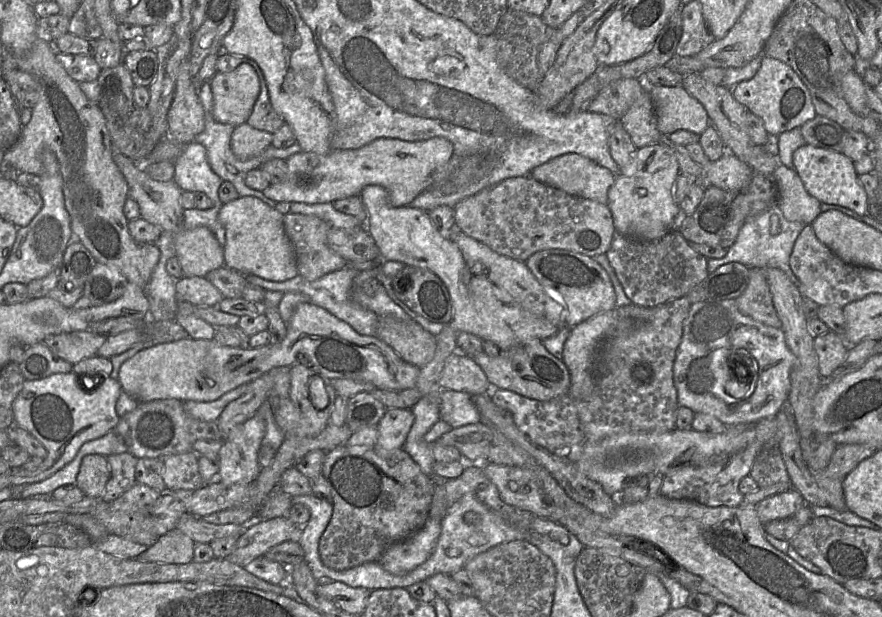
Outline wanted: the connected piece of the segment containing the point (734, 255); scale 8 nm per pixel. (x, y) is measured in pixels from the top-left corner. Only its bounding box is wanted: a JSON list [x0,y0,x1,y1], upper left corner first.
[707,205,808,287]

